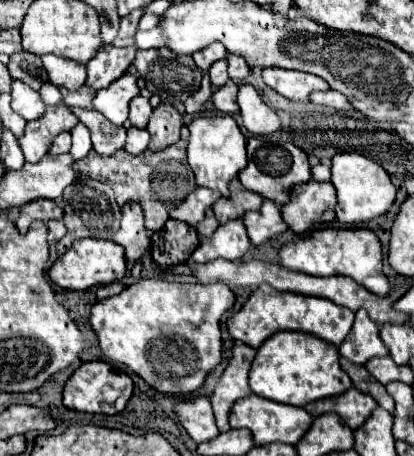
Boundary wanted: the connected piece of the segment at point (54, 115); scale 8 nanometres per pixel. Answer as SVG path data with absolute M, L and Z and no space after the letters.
M48 106L46 114L26 124L26 132L18 138L18 144L26 156L26 162L40 162L48 154L54 138L60 132L70 132L78 124L78 118L66 106Z

